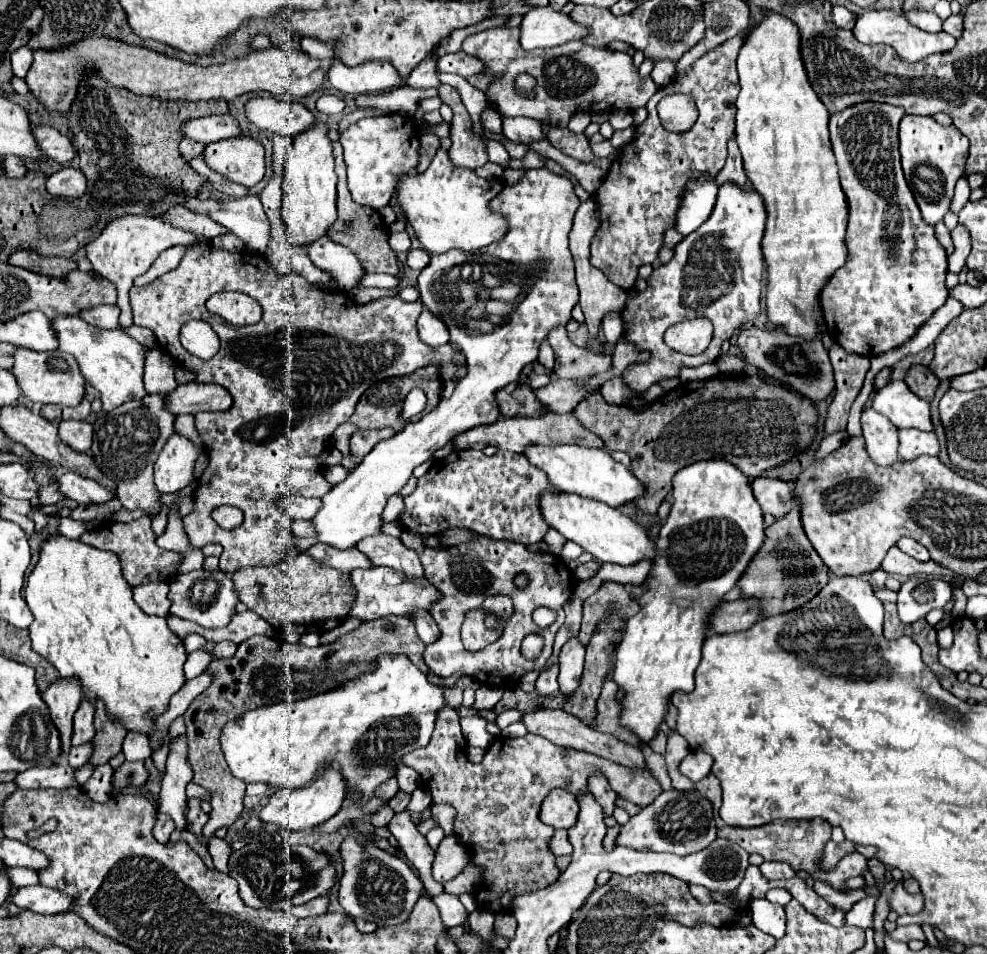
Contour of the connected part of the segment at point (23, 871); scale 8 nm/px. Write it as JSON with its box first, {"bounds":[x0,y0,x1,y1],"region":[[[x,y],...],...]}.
{"bounds":[9,868,39,888],"region":[[[9,868],[9,878],[11,878],[11,884],[17,888],[39,884],[39,876],[29,868]]]}

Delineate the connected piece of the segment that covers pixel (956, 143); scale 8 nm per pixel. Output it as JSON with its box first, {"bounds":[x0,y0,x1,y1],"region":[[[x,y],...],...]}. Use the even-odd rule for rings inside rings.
{"bounds":[899,116,969,226],"region":[[[903,116],[899,124],[899,150],[905,180],[921,208],[921,216],[935,226],[949,212],[955,182],[965,170],[969,140],[955,126],[941,126],[929,116]],[[921,166],[931,166],[931,170],[925,170],[927,174],[923,176]]]}

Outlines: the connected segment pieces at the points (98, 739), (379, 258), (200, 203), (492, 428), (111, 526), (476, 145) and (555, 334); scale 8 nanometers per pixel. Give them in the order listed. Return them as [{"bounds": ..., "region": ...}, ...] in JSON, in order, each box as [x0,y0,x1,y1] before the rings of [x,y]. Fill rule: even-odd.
[{"bounds":[89,700,127,766],"region":[[[97,700],[95,704],[95,738],[93,738],[93,754],[89,758],[89,764],[91,766],[99,766],[99,764],[105,764],[109,762],[115,754],[121,752],[121,744],[123,744],[123,738],[127,734],[127,730],[119,724],[119,722],[111,722],[107,712],[105,712],[105,706],[101,704],[101,700]]]},{"bounds":[327,142,399,276],"region":[[[333,142],[333,154],[335,154],[335,172],[339,176],[339,182],[337,182],[337,210],[339,210],[339,216],[337,216],[337,222],[329,228],[327,236],[331,240],[335,240],[337,244],[341,246],[347,246],[349,250],[353,250],[353,254],[361,260],[363,268],[367,272],[385,272],[385,274],[393,274],[397,276],[399,272],[399,266],[397,266],[397,256],[395,252],[391,250],[389,246],[389,230],[381,218],[381,214],[373,208],[365,208],[357,202],[353,202],[351,194],[349,194],[349,188],[347,188],[347,176],[345,176],[345,162],[343,162],[343,152],[341,152],[341,142]]]},{"bounds":[183,196,269,254],"region":[[[245,196],[231,202],[215,202],[193,198],[183,204],[193,212],[207,212],[221,226],[237,234],[249,250],[263,254],[269,244],[269,222],[263,214],[259,196]]]},{"bounds":[455,412,603,454],"region":[[[573,412],[567,414],[545,414],[539,418],[505,418],[501,416],[501,420],[497,420],[495,424],[489,426],[477,426],[471,428],[463,434],[457,434],[455,438],[455,448],[457,450],[483,450],[485,446],[495,446],[499,450],[509,450],[515,454],[523,454],[525,448],[529,448],[529,444],[541,444],[541,446],[557,446],[557,444],[577,444],[577,446],[585,446],[585,448],[603,448],[603,440],[589,432],[575,416]]]},{"bounds":[79,516,181,584],"region":[[[141,516],[139,520],[133,520],[131,524],[121,524],[121,522],[105,522],[93,530],[87,530],[85,534],[79,536],[81,542],[95,546],[99,550],[111,550],[113,554],[117,554],[119,562],[121,562],[121,570],[123,570],[123,578],[131,584],[147,584],[147,582],[163,582],[165,578],[171,580],[171,576],[175,574],[181,556],[175,552],[167,552],[167,550],[159,550],[159,546],[155,544],[155,536],[151,530],[151,518],[149,516]]]},{"bounds":[439,84,487,168],"region":[[[441,84],[439,88],[439,98],[443,100],[443,104],[451,106],[453,110],[453,122],[451,122],[451,140],[453,146],[449,148],[449,156],[451,162],[455,166],[463,166],[463,168],[479,168],[487,162],[487,146],[483,136],[473,132],[473,120],[469,118],[469,112],[465,110],[461,96],[455,88]]]},{"bounds":[549,328,611,380],"region":[[[555,328],[549,332],[551,348],[555,350],[555,368],[553,372],[557,378],[563,380],[577,380],[585,376],[595,376],[611,368],[609,354],[593,354],[591,350],[575,346],[569,338],[565,328]]]}]

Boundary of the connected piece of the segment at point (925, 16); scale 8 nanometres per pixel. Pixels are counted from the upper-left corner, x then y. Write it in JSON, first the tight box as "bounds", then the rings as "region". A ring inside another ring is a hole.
{"bounds":[905,10,941,32],"region":[[[913,10],[911,14],[907,12],[905,16],[911,20],[911,24],[915,24],[921,30],[927,30],[927,32],[939,32],[941,30],[941,20],[939,20],[939,16],[935,12]]]}

